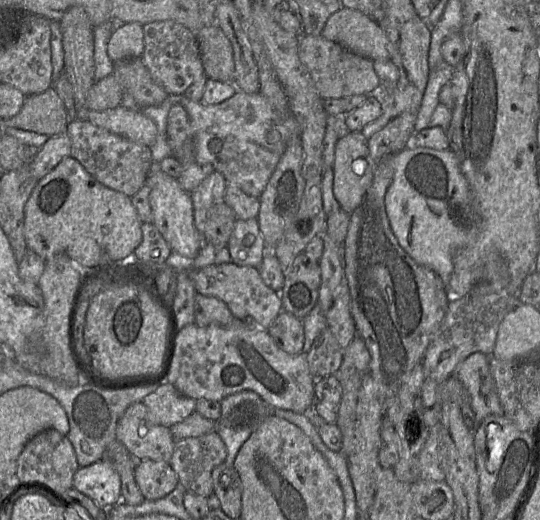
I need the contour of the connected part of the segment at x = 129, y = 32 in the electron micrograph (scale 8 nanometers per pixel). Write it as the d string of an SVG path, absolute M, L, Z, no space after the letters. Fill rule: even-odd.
M128 23L118 28L107 44L107 53L113 62L141 58L143 51L143 25L139 23Z

